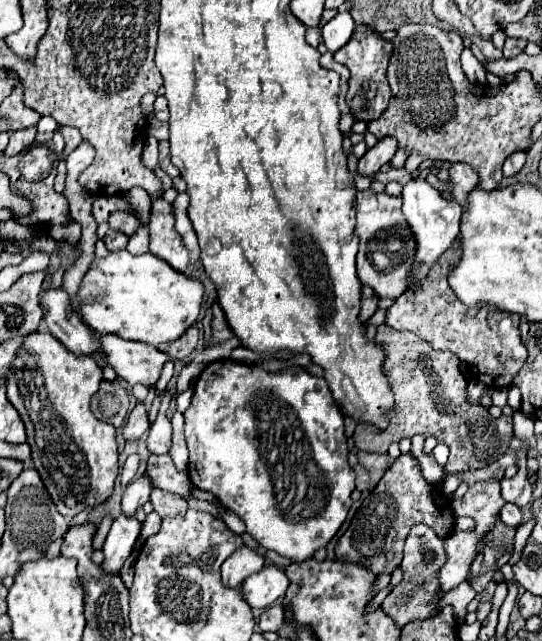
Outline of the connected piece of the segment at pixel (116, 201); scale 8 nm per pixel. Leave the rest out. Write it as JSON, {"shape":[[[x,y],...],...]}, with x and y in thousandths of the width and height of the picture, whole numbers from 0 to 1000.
{"shape":[[[181,306],[170,318],[170,337],[177,340],[177,346],[196,346],[199,337],[207,331],[218,331],[218,328],[229,328],[229,331],[244,332],[244,323],[225,306]]]}

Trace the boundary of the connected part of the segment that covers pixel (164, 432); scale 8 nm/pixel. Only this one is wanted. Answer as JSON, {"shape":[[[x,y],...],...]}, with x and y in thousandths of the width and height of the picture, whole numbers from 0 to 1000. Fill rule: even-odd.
{"shape":[[[304,612],[299,621],[292,652],[277,665],[277,680],[273,680],[273,702],[280,708],[306,708],[317,696],[317,661],[306,649],[306,641],[314,633],[315,615]]]}

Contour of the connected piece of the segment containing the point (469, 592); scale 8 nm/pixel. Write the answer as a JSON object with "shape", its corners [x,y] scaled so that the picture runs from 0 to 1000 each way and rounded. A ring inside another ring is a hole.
{"shape":[[[852,908],[849,914],[841,914],[838,920],[830,920],[830,924],[819,927],[815,939],[808,939],[808,955],[812,955],[819,945],[834,942],[834,945],[841,949],[841,964],[849,964],[845,970],[856,970],[852,964],[856,964],[856,958],[860,958],[860,942],[863,942],[867,936],[875,936],[875,930],[878,930],[875,917],[871,917],[863,908]]]}

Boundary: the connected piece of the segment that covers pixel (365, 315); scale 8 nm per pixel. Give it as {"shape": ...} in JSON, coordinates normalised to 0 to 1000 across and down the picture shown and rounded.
{"shape":[[[672,446],[668,449],[668,477],[664,477],[664,502],[675,502],[690,487],[694,487],[694,474],[697,474],[697,465],[690,462],[686,449],[683,446]]]}

